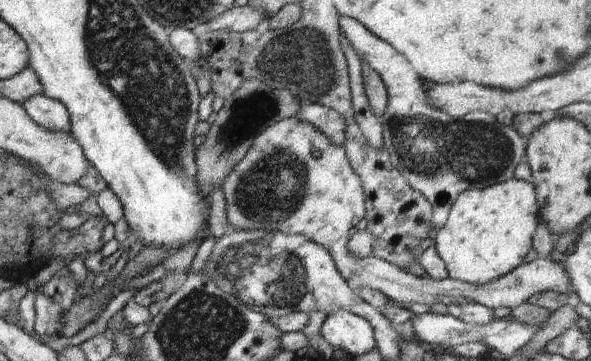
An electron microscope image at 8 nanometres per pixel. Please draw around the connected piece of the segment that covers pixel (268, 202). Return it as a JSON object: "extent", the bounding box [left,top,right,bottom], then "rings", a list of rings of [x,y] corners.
{"extent":[222,117,575,309],"rings":[[[289,117],[266,128],[253,142],[250,144],[249,150],[245,153],[245,156],[234,166],[233,172],[227,173],[227,176],[223,179],[222,182],[222,191],[223,196],[226,200],[226,219],[227,219],[227,229],[233,230],[237,229],[240,231],[256,231],[259,229],[265,229],[268,231],[281,231],[286,235],[303,235],[306,236],[309,240],[324,246],[333,257],[335,261],[335,266],[337,270],[341,273],[341,276],[347,281],[347,284],[353,290],[360,290],[364,288],[370,288],[373,290],[378,290],[382,292],[389,300],[393,300],[395,302],[399,302],[399,304],[413,304],[418,302],[419,304],[427,304],[427,306],[432,305],[434,302],[441,302],[441,304],[455,305],[456,303],[465,303],[466,301],[474,302],[487,308],[498,309],[501,307],[507,307],[510,309],[514,309],[516,306],[522,305],[525,303],[531,295],[542,293],[542,292],[552,292],[552,293],[561,293],[562,295],[571,295],[575,299],[575,292],[573,290],[572,284],[570,283],[570,278],[568,277],[568,272],[566,268],[563,266],[563,262],[558,263],[553,259],[543,259],[538,258],[529,263],[521,264],[515,270],[508,272],[506,275],[499,277],[498,279],[492,280],[491,282],[482,284],[482,285],[472,285],[461,282],[460,280],[447,277],[446,279],[442,279],[440,281],[432,278],[423,279],[421,277],[417,277],[413,273],[409,271],[401,270],[397,268],[397,266],[389,264],[387,261],[383,259],[377,258],[371,254],[371,256],[358,259],[356,256],[353,256],[348,249],[348,240],[351,238],[351,228],[357,226],[361,219],[365,216],[366,208],[365,208],[365,199],[364,199],[364,190],[362,187],[362,182],[360,181],[359,175],[351,168],[349,159],[347,158],[345,149],[343,145],[336,145],[330,141],[330,138],[327,138],[321,130],[319,130],[313,123],[302,121],[301,119],[297,119],[295,117]]]}

